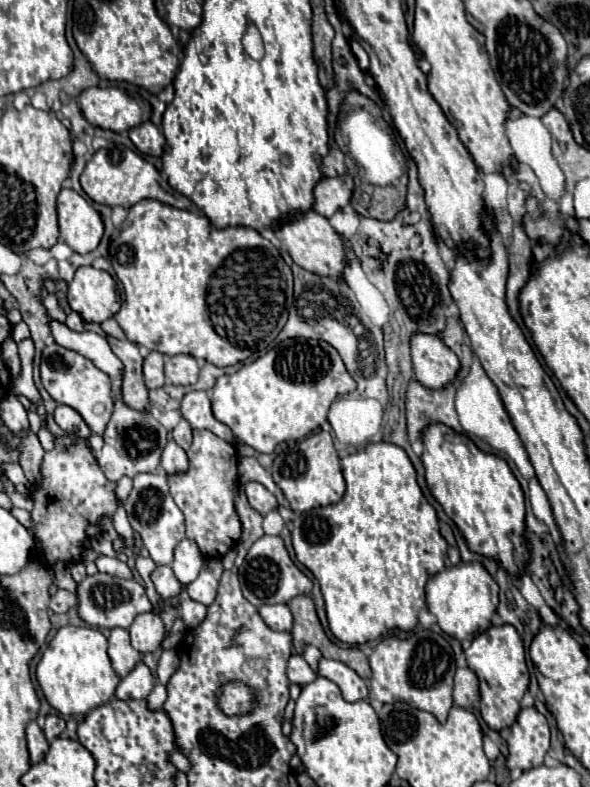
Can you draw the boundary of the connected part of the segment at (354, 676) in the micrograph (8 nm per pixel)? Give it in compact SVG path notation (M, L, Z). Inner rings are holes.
M323 658L319 662L319 676L335 682L341 688L341 694L347 702L359 702L359 700L369 698L367 682L357 672L353 672L349 666L345 666L343 662Z

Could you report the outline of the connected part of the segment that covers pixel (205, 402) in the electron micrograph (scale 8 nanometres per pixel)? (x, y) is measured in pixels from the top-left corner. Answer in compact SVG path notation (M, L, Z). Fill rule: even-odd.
M189 392L185 394L183 402L181 402L181 412L183 418L191 424L191 428L205 428L211 430L215 436L233 442L233 432L229 430L229 426L221 424L219 420L215 420L213 412L211 412L211 400L207 396L207 392Z

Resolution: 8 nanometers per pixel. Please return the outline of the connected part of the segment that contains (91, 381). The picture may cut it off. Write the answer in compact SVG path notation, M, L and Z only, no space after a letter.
M59 344L45 346L43 358L41 358L41 380L49 396L57 404L71 406L77 410L91 432L103 436L103 430L111 418L113 402L111 402L111 380L105 372L101 372L89 358L81 356L79 352L73 352L69 348L63 348Z

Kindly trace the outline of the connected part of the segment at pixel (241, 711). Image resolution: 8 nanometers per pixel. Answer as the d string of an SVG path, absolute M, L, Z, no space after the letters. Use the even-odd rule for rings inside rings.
M225 682L217 688L217 704L227 716L247 716L255 712L255 690L245 682Z

